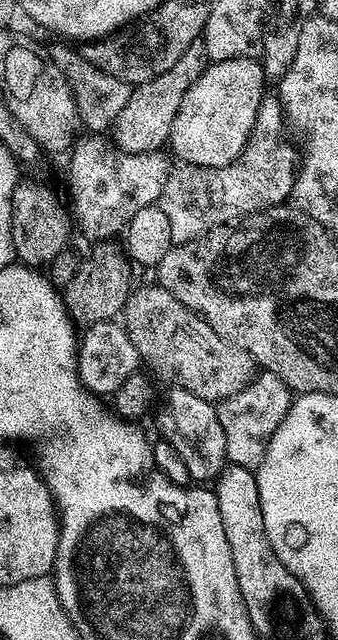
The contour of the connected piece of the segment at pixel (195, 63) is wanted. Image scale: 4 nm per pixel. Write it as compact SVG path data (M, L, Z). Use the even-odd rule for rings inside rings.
M195 43L192 47L188 47L188 51L184 51L184 55L180 55L180 59L176 63L172 63L172 67L168 67L168 71L164 71L164 75L156 75L151 81L133 86L128 103L124 103L120 115L116 115L116 123L112 130L114 144L125 153L159 152L169 142L172 119L176 119L176 111L180 111L180 103L184 103L184 95L188 91L188 87L192 87L192 83L196 83L196 79L207 64L208 58L201 44Z

